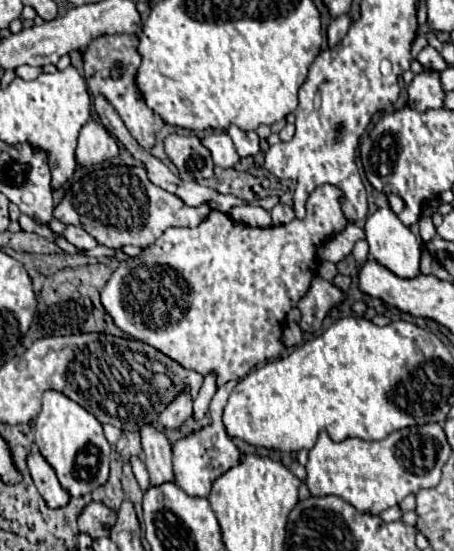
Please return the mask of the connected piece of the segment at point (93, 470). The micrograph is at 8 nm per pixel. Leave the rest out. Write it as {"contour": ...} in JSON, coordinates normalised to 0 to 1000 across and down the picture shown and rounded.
{"contour":[[[123,708],[97,715],[93,748],[75,762],[79,770],[79,809],[101,838],[128,860],[137,886],[163,900],[189,900],[211,886],[229,882],[242,857],[242,806],[229,795],[225,770],[176,733],[159,730],[150,719]]]}

